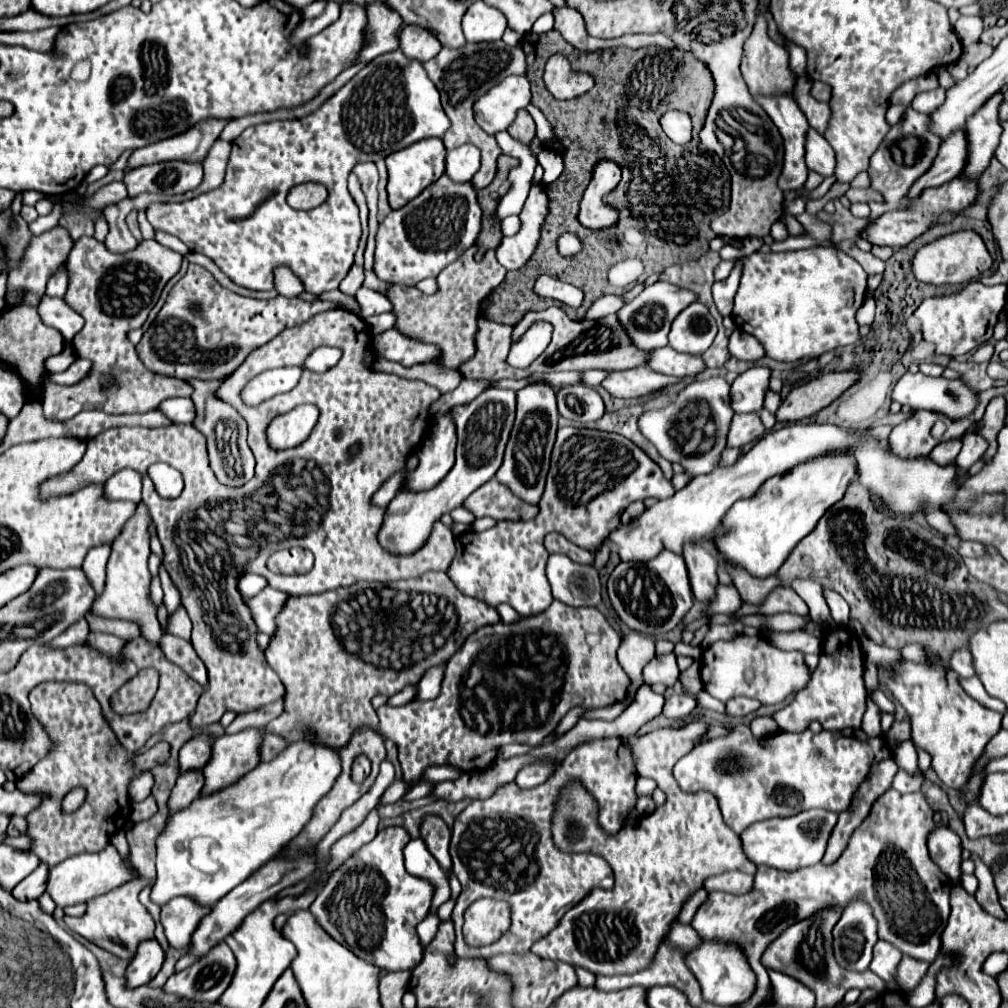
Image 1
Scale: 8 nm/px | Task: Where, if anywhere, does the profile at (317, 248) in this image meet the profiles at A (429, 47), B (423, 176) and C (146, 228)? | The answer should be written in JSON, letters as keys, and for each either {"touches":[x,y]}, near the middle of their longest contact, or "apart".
{"A":{"touches":[410,57]},"B":{"touches":[411,144]},"C":{"touches":[148,221]}}

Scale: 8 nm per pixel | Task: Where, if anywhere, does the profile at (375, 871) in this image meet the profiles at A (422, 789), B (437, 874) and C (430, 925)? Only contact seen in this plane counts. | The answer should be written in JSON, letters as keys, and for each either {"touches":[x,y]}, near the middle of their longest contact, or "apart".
{"A":"apart","B":{"touches":[418,876]},"C":{"touches":[417,932]}}

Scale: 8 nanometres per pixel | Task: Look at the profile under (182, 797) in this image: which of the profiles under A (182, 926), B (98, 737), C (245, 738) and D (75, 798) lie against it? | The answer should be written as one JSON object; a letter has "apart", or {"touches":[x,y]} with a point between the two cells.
{"A":"apart","B":"apart","C":{"touches":[203,782]},"D":"apart"}

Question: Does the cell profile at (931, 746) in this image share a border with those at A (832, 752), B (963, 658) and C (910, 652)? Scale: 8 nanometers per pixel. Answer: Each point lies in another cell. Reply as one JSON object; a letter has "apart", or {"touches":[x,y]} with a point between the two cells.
{"A":"apart","B":{"touches":[954,670]},"C":{"touches":[915,660]}}

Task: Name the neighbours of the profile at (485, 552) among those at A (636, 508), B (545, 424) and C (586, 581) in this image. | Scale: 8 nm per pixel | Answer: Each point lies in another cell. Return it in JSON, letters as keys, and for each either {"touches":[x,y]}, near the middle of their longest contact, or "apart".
{"A":{"touches":[626,507]},"B":{"touches":[549,465]},"C":{"touches":[548,579]}}

